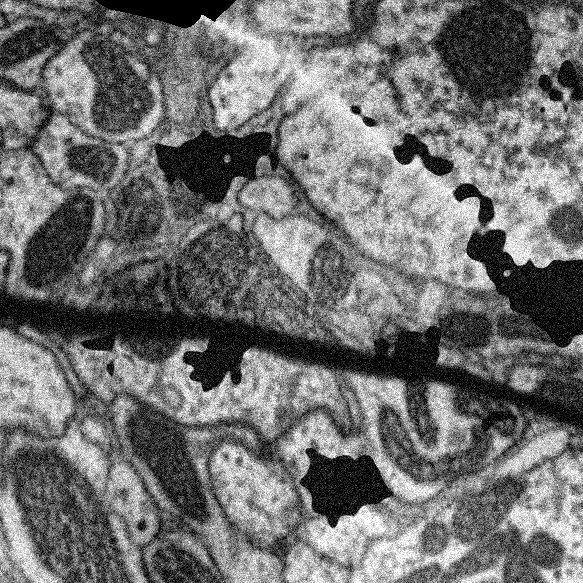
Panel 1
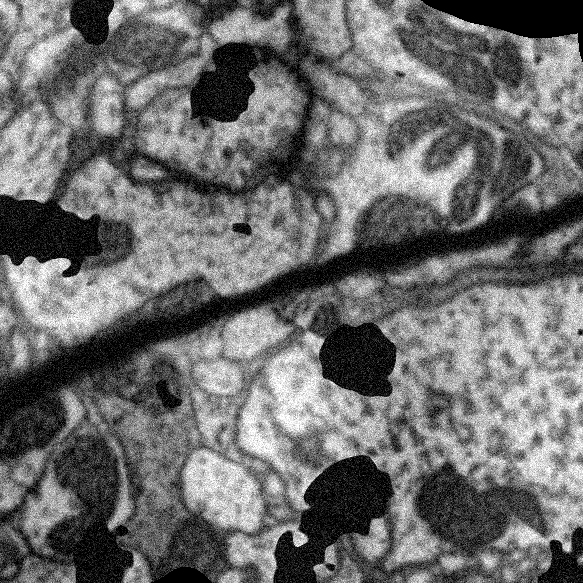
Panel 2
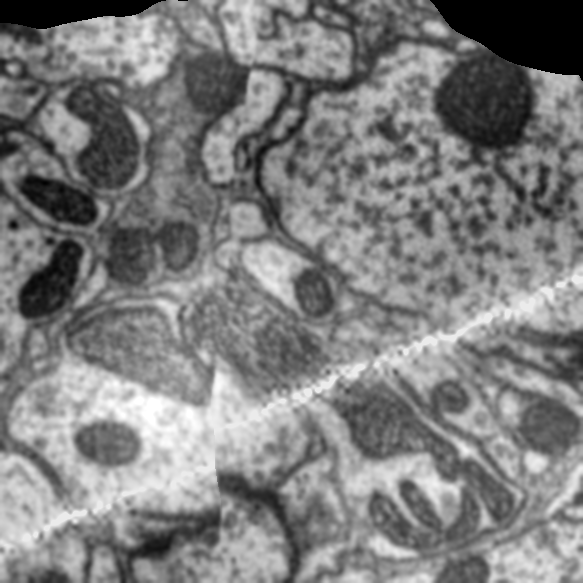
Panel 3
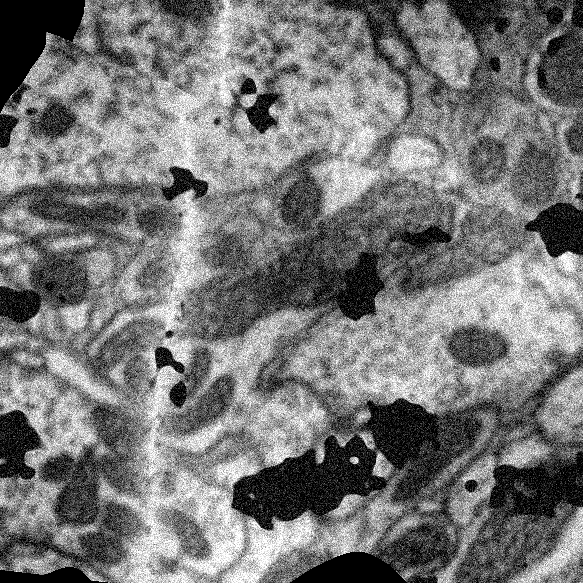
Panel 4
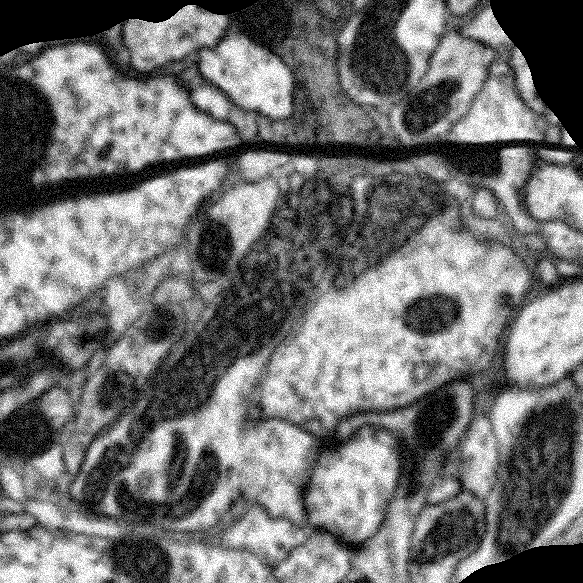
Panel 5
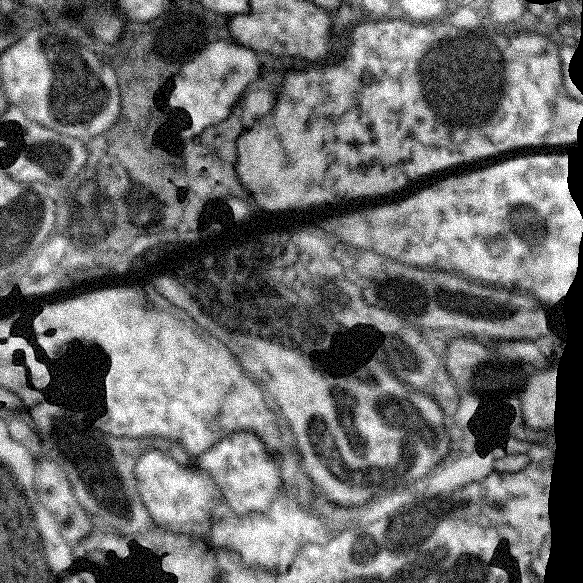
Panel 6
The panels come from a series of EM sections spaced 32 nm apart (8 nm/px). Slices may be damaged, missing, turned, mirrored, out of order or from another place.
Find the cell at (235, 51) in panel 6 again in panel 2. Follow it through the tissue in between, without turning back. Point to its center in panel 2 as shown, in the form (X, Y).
(229, 494)

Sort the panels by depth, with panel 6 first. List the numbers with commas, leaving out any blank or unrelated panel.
6, 1, 4, 5, 3, 2

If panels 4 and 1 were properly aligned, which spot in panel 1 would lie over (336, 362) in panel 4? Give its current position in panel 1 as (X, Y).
(282, 377)

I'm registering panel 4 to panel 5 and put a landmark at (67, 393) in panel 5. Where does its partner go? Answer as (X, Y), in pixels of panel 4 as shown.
(117, 257)

